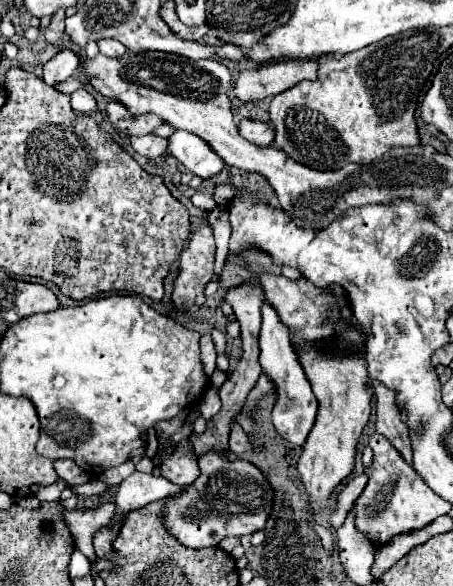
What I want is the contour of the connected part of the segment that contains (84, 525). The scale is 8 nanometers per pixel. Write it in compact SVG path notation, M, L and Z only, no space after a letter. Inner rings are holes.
M104 502L94 510L88 508L76 508L76 510L66 510L64 520L76 538L76 546L80 552L86 554L90 562L96 562L96 552L92 546L92 536L98 528L108 526L114 516L114 502Z

